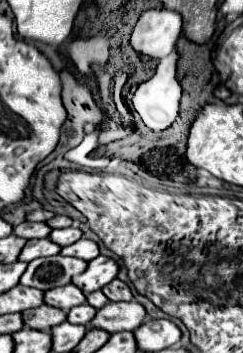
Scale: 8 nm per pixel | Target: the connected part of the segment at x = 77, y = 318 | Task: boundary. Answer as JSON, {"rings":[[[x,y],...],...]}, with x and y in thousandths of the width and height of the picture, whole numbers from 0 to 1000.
{"rings":[[[333,861],[333,867],[309,867],[309,873],[292,873],[284,884],[276,884],[276,912],[292,912],[292,918],[366,918],[366,901],[383,901],[383,890],[391,890],[399,878],[383,878],[383,867],[366,867],[366,861]]]}

